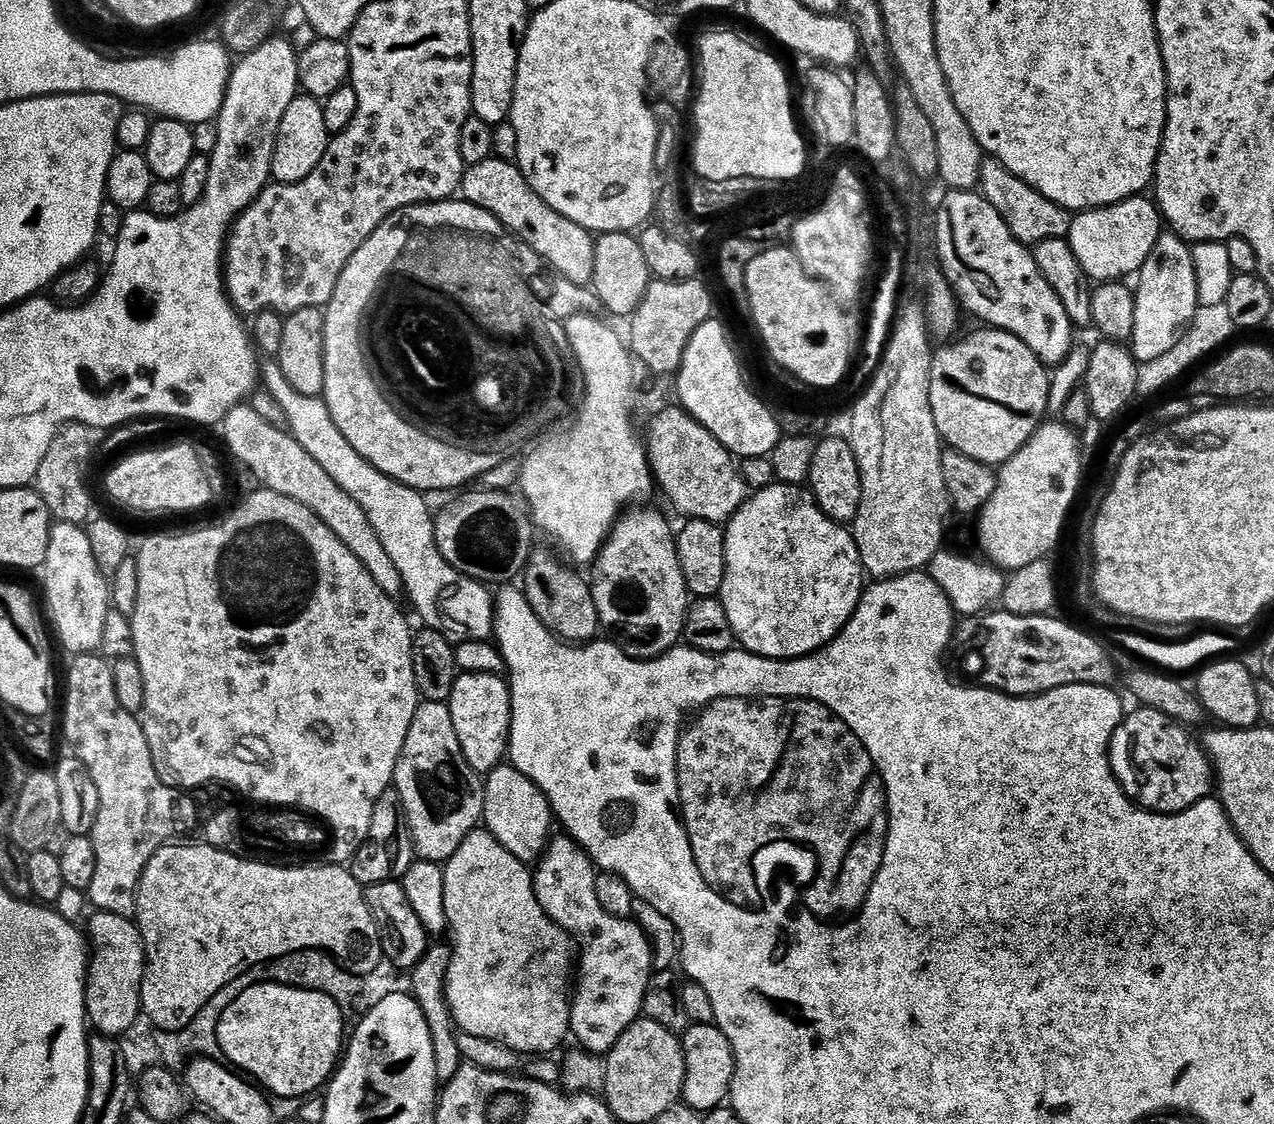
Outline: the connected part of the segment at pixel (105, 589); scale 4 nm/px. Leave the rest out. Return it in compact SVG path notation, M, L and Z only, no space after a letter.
M57 530L49 531L48 534L48 545L46 546L46 554L44 555L44 562L42 565L42 573L44 577L41 578L40 584L44 587L44 600L48 603L48 616L47 619L50 621L51 631L60 639L60 644L64 648L69 648L72 654L92 654L100 648L102 642L102 625L106 622L106 614L110 611L110 584L106 579L105 573L100 571L97 563L94 562L94 556L90 550L89 538L87 531L84 530L60 530L64 532L56 532Z

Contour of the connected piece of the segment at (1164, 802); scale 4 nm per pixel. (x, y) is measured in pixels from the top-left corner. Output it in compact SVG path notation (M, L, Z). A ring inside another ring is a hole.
M1137 707L1137 712L1129 711L1124 717L1124 723L1121 724L1119 731L1115 734L1117 741L1126 742L1130 748L1128 752L1128 764L1130 767L1138 770L1138 776L1134 778L1138 784L1139 805L1148 809L1150 812L1161 814L1171 814L1181 812L1190 806L1194 806L1200 800L1209 799L1211 790L1214 788L1214 769L1209 753L1204 752L1188 737L1189 729L1183 724L1177 724L1176 721L1169 718L1153 708Z

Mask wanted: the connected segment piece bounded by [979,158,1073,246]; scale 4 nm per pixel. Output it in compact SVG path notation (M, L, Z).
M991 158L985 159L980 171L979 191L988 199L990 206L994 206L998 214L1002 214L1006 226L1010 226L1010 234L1014 234L1014 238L1018 238L1026 246L1035 246L1047 240L1063 240L1067 237L1073 213L1050 202L1050 198L1038 194L1038 190L1022 182L1022 178L1010 174L1010 170L1002 166L1002 162Z

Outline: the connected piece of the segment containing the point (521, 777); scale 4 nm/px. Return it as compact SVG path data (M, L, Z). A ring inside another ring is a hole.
M504 762L493 772L487 773L484 780L482 824L489 834L498 838L498 842L502 842L502 846L506 846L506 850L510 850L510 854L514 854L514 858L536 862L550 843L554 817L552 807L544 797L544 791L530 778L526 778L526 774L513 768L511 763Z

